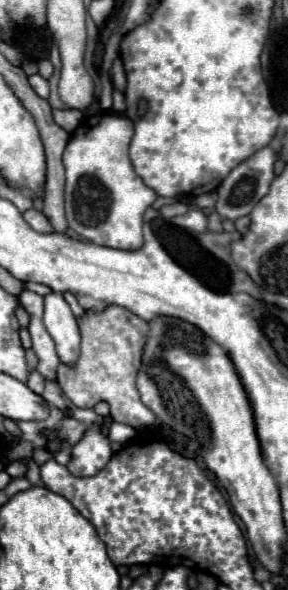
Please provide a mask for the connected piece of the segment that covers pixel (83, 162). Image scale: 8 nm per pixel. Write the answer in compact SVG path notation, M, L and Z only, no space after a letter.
M95 114L81 120L63 152L65 214L69 228L81 238L109 248L137 250L143 246L143 214L157 194L135 174L127 156L133 122L119 114Z

